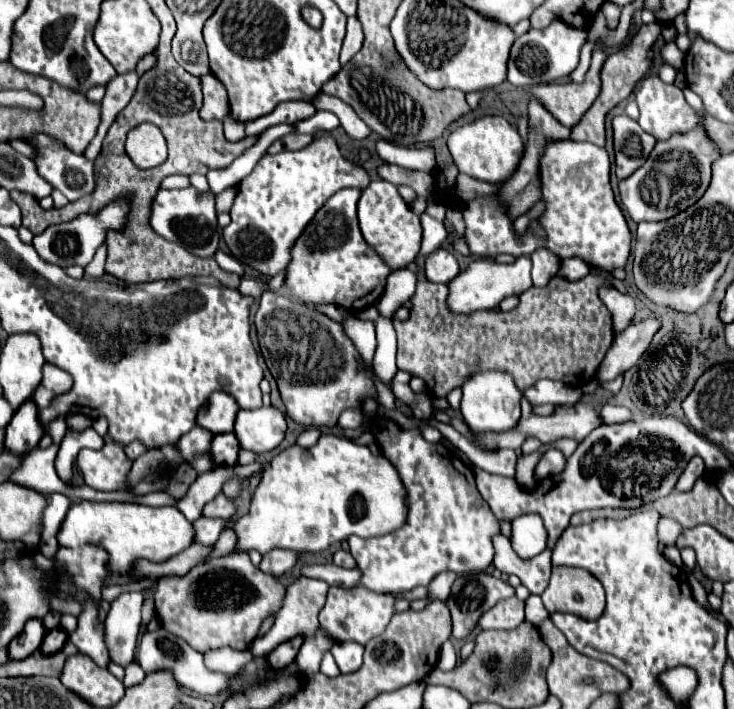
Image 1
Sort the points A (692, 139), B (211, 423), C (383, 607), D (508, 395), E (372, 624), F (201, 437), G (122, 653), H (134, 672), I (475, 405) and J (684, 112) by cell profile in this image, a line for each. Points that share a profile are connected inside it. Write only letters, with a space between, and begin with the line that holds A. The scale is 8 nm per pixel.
A
B
C E
D I
F
G
H
J

